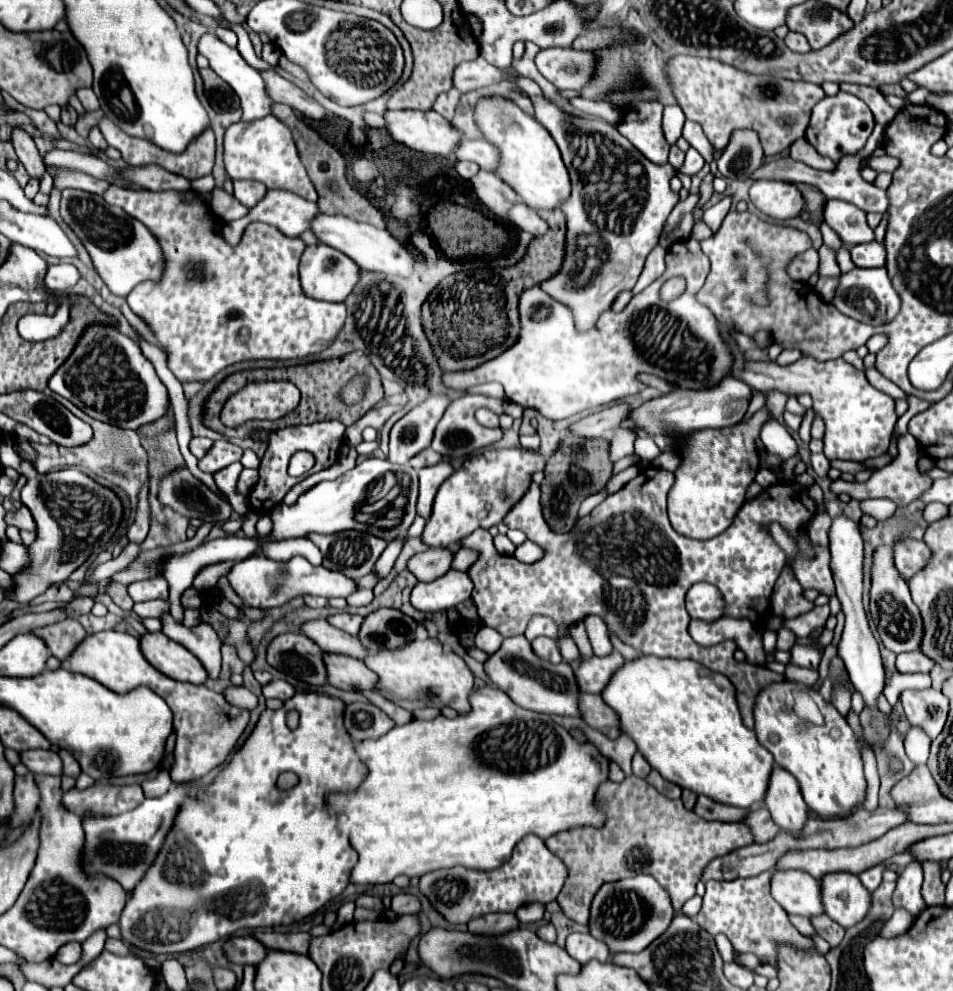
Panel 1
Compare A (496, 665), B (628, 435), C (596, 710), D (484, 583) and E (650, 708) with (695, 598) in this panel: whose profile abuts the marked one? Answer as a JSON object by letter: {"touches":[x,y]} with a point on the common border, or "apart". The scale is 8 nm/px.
{"A":"apart","B":"apart","C":"apart","D":{"touches":[709,584]},"E":"apart"}

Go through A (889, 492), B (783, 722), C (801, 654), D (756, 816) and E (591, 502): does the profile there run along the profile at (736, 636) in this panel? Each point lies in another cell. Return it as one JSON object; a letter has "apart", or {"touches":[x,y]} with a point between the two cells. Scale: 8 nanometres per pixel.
{"A":"apart","B":"apart","C":"apart","D":"apart","E":"apart"}

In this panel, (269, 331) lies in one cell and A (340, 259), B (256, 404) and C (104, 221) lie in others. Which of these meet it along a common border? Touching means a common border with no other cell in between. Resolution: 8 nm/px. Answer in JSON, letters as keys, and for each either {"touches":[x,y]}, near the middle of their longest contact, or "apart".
{"A":{"touches":[304,290]},"B":"apart","C":{"touches":[152,233]}}

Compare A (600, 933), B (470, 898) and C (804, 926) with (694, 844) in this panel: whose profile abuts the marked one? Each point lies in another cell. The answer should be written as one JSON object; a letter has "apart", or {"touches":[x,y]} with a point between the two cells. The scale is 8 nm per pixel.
{"A":{"touches":[662,887]},"B":{"touches":[562,861]},"C":"apart"}

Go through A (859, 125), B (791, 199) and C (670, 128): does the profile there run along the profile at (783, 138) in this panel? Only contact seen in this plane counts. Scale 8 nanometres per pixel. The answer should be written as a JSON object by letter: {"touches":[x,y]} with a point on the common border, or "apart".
{"A":{"touches":[811,113]},"B":"apart","C":{"touches":[682,110]}}

